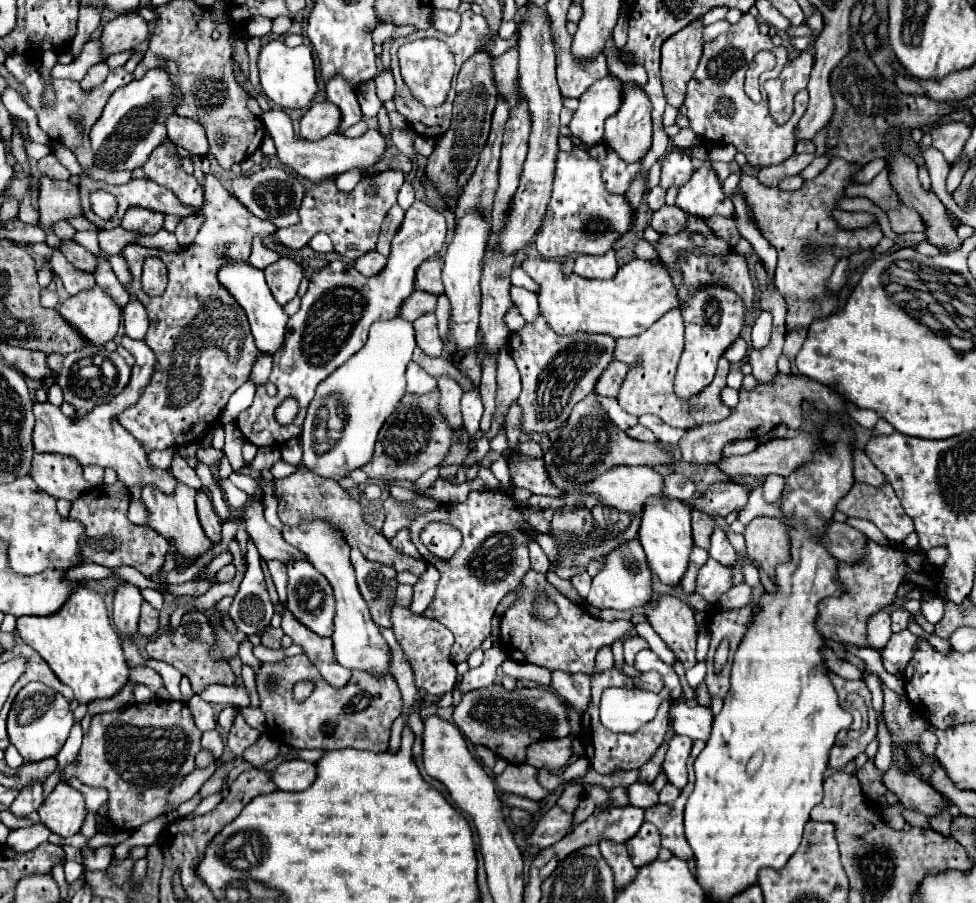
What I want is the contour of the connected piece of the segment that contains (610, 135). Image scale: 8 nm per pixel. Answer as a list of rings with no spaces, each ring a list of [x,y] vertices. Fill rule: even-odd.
[[[622,81],[620,109],[614,115],[610,115],[604,123],[604,143],[612,147],[628,163],[640,161],[640,157],[644,157],[644,153],[650,149],[650,143],[652,143],[650,111],[652,111],[652,103],[644,93],[644,89],[634,81]]]

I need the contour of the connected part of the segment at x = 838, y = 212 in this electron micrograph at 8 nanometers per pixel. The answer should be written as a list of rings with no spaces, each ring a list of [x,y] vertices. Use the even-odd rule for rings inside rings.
[[[834,209],[834,217],[836,221],[840,221],[840,225],[844,225],[844,229],[858,229],[864,225],[870,225],[874,219],[874,215],[870,213],[850,213],[850,211],[842,211],[842,209]]]

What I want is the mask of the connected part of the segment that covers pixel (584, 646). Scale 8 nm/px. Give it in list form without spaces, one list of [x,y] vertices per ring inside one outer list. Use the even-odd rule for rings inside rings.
[[[534,569],[524,575],[522,583],[516,589],[518,599],[514,605],[506,609],[502,615],[502,633],[500,633],[500,649],[508,655],[508,659],[520,661],[520,663],[534,663],[540,667],[546,667],[550,671],[582,671],[592,673],[594,669],[594,655],[600,647],[610,646],[616,639],[624,639],[632,633],[634,623],[632,621],[602,621],[594,619],[586,607],[572,603],[568,597],[564,597],[554,585],[548,583],[544,573],[538,573]],[[542,587],[550,599],[558,605],[560,613],[550,621],[538,621],[532,617],[532,601],[534,601],[534,589]]]

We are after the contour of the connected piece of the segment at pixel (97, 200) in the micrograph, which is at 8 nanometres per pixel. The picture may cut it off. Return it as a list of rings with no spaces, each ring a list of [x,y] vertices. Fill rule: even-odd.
[[[98,189],[98,191],[92,191],[92,193],[90,193],[90,201],[92,201],[92,211],[94,211],[100,219],[110,219],[110,217],[114,217],[116,207],[118,207],[114,195],[110,195],[108,191]]]

